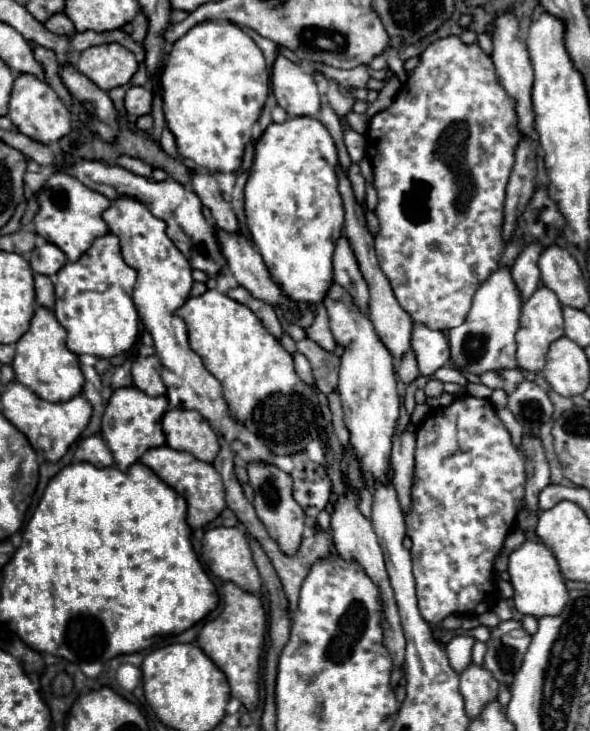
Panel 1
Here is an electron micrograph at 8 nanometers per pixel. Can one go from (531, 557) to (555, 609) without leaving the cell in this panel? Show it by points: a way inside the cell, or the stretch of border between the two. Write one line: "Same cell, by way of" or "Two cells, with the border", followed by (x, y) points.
Same cell, by way of (550, 597)

